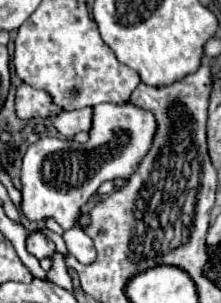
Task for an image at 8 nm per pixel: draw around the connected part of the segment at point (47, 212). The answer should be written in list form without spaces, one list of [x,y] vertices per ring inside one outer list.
[[[127,102],[93,106],[93,126],[85,144],[51,136],[39,138],[29,146],[23,158],[23,214],[29,220],[55,218],[63,230],[73,228],[79,216],[79,208],[97,192],[103,182],[115,178],[131,178],[133,170],[137,170],[137,166],[141,164],[141,158],[145,158],[145,154],[149,152],[155,130],[155,116],[149,110],[141,110],[139,106]]]

